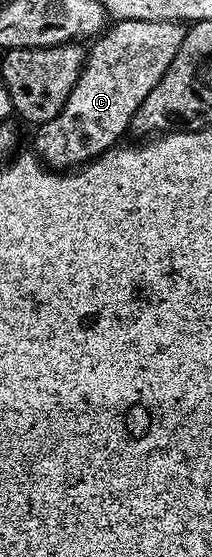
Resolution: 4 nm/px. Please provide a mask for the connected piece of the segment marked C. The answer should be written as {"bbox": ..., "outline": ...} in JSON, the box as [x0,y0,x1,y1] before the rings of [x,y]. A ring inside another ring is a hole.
{"bbox":[34,21,184,171],"outline":[[[115,21],[110,27],[104,28],[86,50],[83,69],[65,107],[61,107],[53,119],[34,130],[35,156],[49,169],[74,171],[120,144],[122,137],[119,136],[130,130],[137,107],[145,103],[145,95],[149,95],[149,91],[161,83],[161,75],[165,75],[169,63],[173,63],[173,55],[177,55],[177,47],[181,47],[184,32],[184,26],[178,21]]]}

